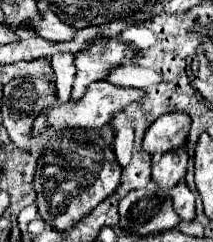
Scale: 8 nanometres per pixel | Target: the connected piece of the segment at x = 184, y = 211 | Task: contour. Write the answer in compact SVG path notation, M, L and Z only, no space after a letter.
M180 181L172 191L170 197L174 201L174 211L180 215L182 221L192 221L196 217L196 207L194 207L194 195L188 189L184 181Z

